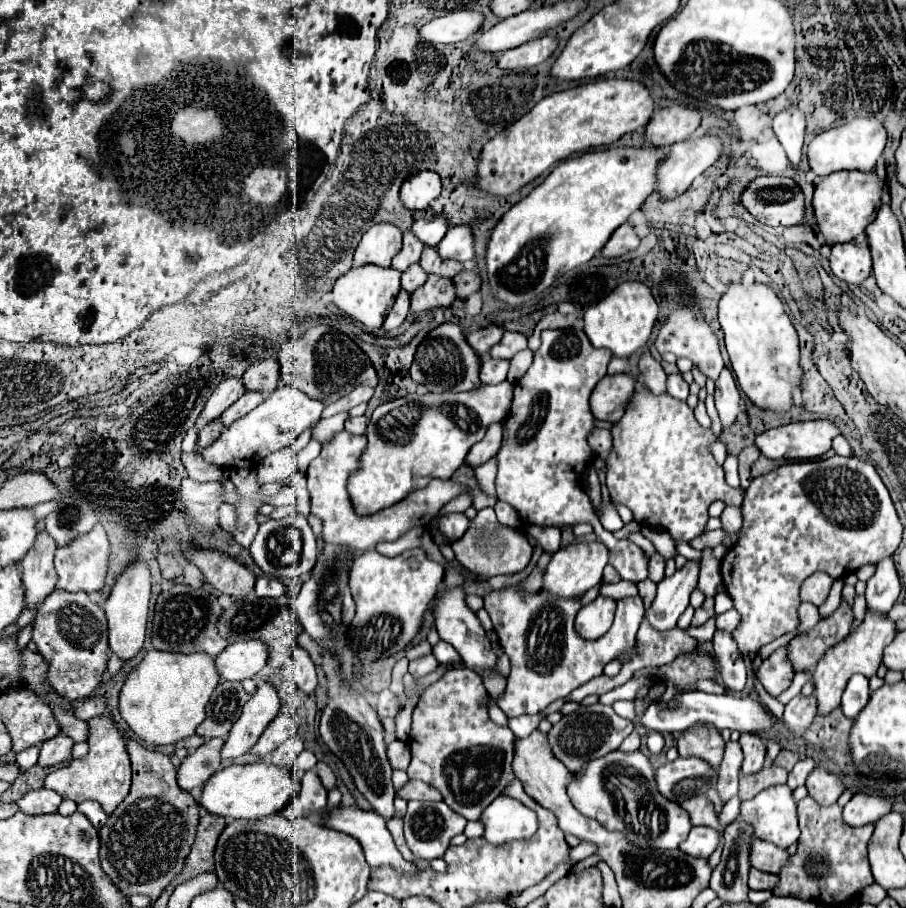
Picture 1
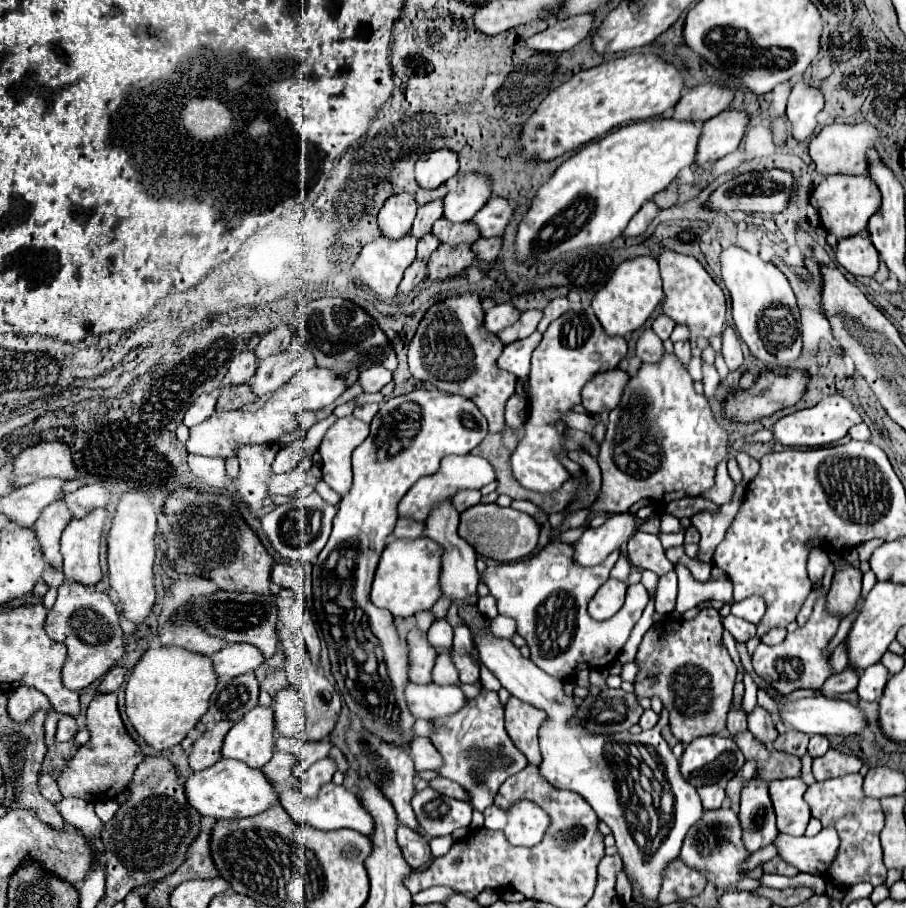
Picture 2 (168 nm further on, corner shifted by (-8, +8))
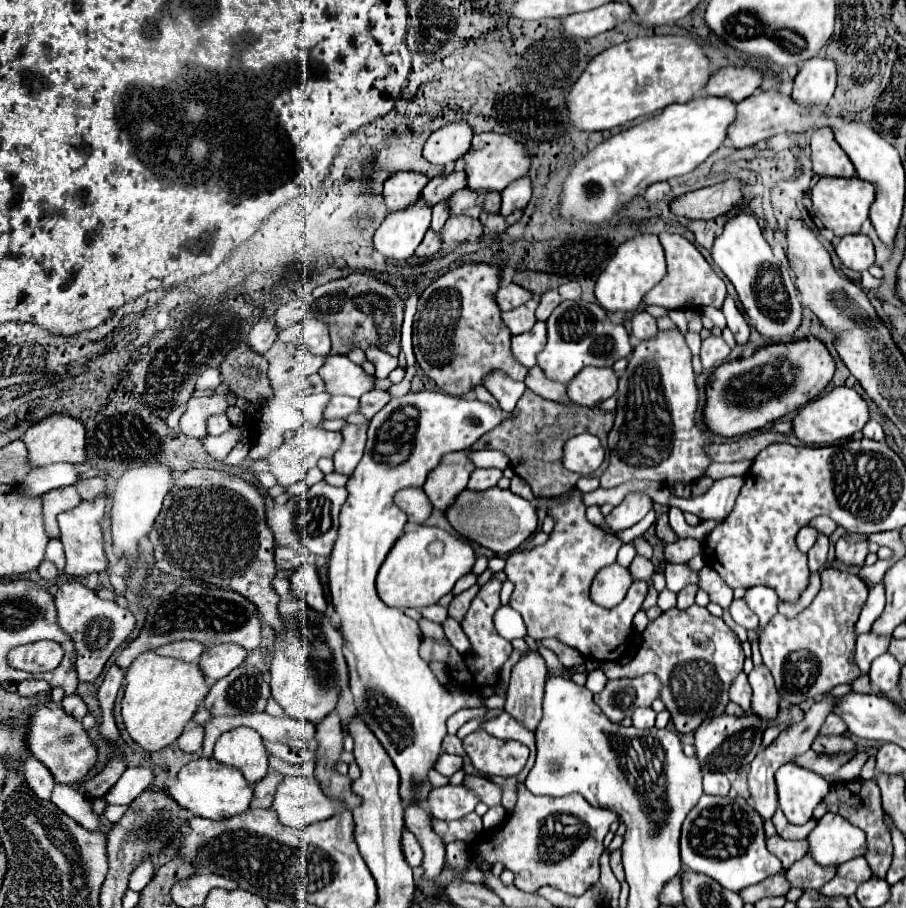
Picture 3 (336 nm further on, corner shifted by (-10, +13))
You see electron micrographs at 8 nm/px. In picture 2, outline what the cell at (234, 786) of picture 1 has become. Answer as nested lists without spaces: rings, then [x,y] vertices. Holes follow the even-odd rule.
[[[220,758],[214,766],[194,772],[186,780],[186,796],[188,802],[202,814],[210,818],[248,818],[264,812],[270,806],[280,804],[278,792],[274,784],[266,778],[266,774],[258,768],[250,768],[248,764],[240,760],[230,760],[230,758]]]

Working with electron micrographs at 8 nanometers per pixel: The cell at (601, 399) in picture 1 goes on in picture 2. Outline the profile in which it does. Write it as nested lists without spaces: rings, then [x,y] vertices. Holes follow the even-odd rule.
[[[608,370],[602,374],[596,374],[582,390],[582,404],[590,414],[602,414],[616,408],[620,402],[620,396],[628,384],[630,376],[620,370]]]

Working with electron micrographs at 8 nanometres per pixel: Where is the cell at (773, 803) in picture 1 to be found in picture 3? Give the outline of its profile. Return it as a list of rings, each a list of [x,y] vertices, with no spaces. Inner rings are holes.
[[[786,763],[776,771],[776,785],[780,809],[790,823],[802,825],[812,817],[812,811],[824,799],[824,793],[828,793],[830,781],[796,763]]]

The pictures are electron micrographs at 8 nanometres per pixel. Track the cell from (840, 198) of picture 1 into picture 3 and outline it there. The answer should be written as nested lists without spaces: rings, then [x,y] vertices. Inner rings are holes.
[[[820,177],[818,183],[812,187],[812,209],[816,217],[830,229],[836,237],[844,237],[850,233],[858,233],[862,223],[868,219],[868,209],[874,201],[874,187],[868,181],[858,177]]]

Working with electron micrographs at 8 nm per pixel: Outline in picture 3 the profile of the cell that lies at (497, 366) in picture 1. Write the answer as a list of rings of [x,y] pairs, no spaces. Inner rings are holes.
[[[536,321],[532,331],[512,337],[512,353],[528,369],[536,365],[536,355],[544,349],[545,345],[546,323],[542,321]]]

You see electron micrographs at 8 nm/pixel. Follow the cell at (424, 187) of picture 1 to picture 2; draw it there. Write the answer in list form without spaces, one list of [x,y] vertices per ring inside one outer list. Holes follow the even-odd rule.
[[[436,150],[424,154],[416,162],[416,182],[424,190],[436,190],[448,178],[456,176],[458,160],[452,150]]]

